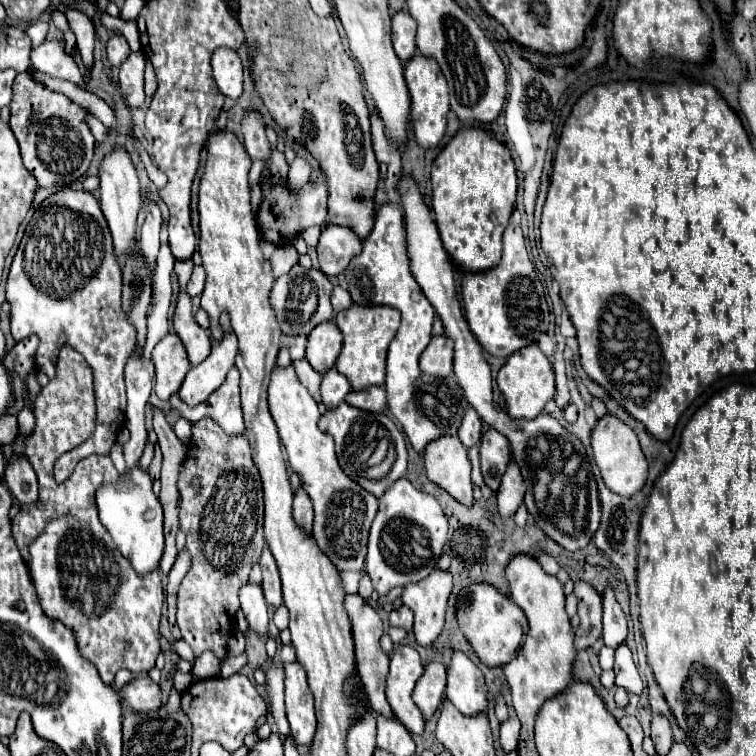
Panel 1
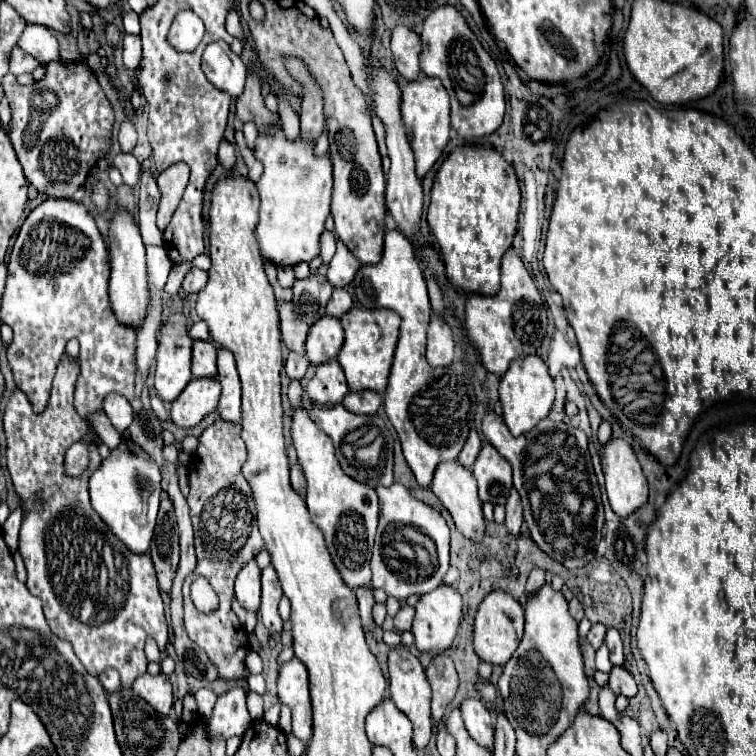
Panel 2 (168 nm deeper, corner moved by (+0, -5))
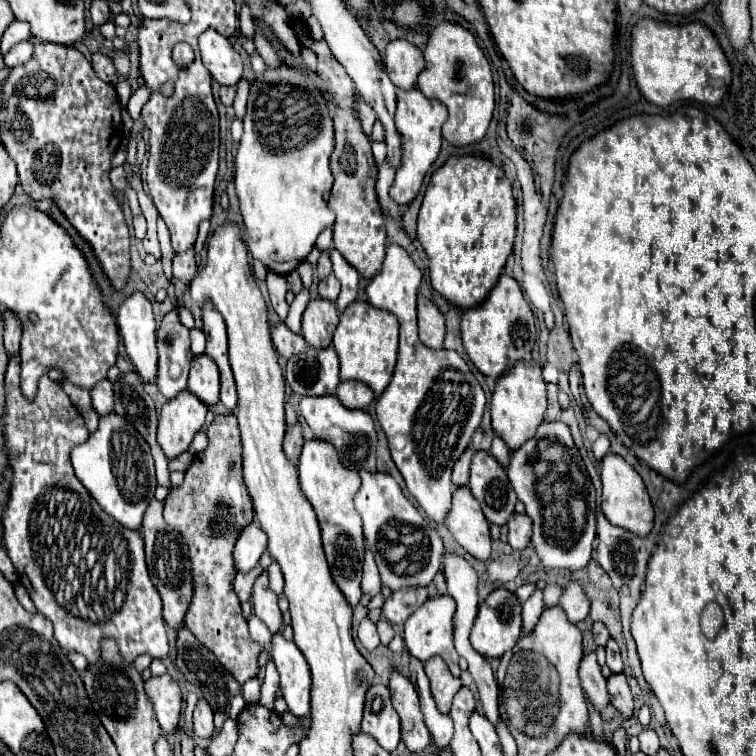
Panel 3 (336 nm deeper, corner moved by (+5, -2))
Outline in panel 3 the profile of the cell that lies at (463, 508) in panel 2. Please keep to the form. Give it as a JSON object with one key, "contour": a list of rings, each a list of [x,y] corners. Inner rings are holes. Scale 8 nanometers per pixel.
{"contour":[[[468,487],[454,489],[452,509],[446,523],[452,537],[476,559],[490,559],[490,527],[486,517],[482,517],[482,509]]]}

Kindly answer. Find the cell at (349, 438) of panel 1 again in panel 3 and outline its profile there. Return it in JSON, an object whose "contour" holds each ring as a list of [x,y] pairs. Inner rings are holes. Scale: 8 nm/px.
{"contour":[[[322,395],[322,397],[302,397],[300,411],[308,423],[308,427],[314,431],[314,435],[322,441],[328,441],[336,447],[340,461],[358,471],[368,469],[376,471],[376,429],[372,417],[362,409],[346,409],[334,395]]]}

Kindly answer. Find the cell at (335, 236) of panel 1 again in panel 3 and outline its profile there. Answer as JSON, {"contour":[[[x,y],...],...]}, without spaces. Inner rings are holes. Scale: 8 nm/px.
{"contour":[[[336,249],[330,251],[330,257],[332,257],[332,271],[342,283],[342,291],[336,299],[336,307],[338,307],[338,311],[342,311],[356,299],[358,285],[360,285],[360,275],[352,265],[348,265],[348,261],[344,257],[340,257],[340,253]]]}

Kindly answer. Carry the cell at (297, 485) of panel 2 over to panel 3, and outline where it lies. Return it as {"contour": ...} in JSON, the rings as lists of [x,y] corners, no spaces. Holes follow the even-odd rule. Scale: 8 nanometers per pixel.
{"contour":[[[300,423],[286,427],[286,437],[284,437],[284,453],[286,453],[286,457],[288,457],[290,461],[298,463],[302,443],[304,443],[304,435],[302,435],[302,427],[300,427]]]}

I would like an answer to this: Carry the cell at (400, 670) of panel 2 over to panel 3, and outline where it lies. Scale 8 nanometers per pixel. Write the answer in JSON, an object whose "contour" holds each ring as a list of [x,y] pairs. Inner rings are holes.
{"contour":[[[392,673],[390,693],[392,693],[392,705],[402,721],[402,743],[410,751],[426,749],[432,743],[432,737],[430,731],[426,729],[414,685],[400,673]]]}

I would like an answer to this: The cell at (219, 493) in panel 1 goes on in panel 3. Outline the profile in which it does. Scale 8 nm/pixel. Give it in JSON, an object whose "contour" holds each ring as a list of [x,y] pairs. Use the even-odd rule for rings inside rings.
{"contour":[[[216,415],[212,427],[208,429],[208,439],[208,449],[194,457],[194,463],[186,469],[182,485],[174,487],[166,497],[164,517],[170,527],[176,525],[176,529],[186,537],[192,557],[194,601],[186,613],[186,627],[242,685],[244,681],[258,675],[258,655],[262,647],[250,637],[240,609],[240,599],[234,593],[232,583],[236,577],[236,565],[232,559],[232,549],[238,533],[252,521],[254,511],[250,493],[242,479],[242,443],[236,417]],[[230,461],[234,461],[234,469],[228,467]],[[208,509],[218,511],[210,525]]]}

